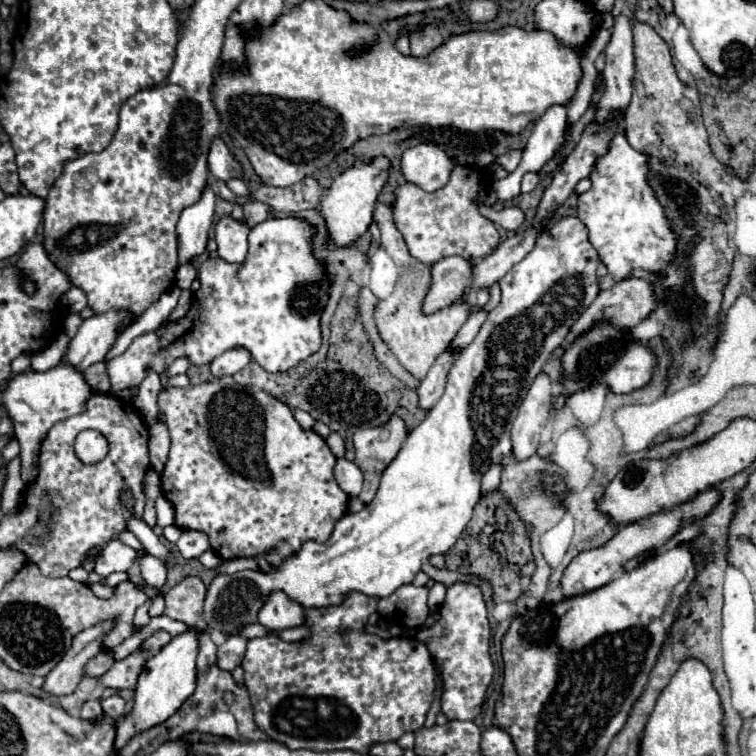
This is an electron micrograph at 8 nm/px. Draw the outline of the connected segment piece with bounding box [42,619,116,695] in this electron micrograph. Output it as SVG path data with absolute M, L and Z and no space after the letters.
M100 621L90 629L82 631L80 635L76 635L68 653L46 675L42 689L52 695L70 695L72 691L76 691L80 679L84 677L84 667L88 659L96 657L104 649L104 635L112 629L112 623L116 621Z

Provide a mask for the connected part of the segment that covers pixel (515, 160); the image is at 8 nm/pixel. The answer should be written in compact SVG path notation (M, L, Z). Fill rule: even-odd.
M514 149L514 151L508 151L506 155L500 155L496 161L498 161L508 173L512 173L520 163L522 153L524 153L524 149Z

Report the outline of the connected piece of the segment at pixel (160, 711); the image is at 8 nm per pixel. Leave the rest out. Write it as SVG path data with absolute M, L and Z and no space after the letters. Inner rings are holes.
M188 631L188 633L174 637L166 647L160 649L158 655L154 655L144 665L144 669L138 677L136 691L134 691L132 709L116 725L116 739L114 739L116 751L120 751L134 735L138 735L138 733L142 733L154 725L164 723L194 693L194 687L196 687L196 653L198 653L198 637L194 631Z

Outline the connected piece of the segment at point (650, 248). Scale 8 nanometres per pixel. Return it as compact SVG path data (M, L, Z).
M618 133L610 143L610 151L596 161L596 169L590 175L592 187L578 197L578 219L586 223L590 231L590 243L598 251L600 261L608 267L608 273L616 279L624 279L634 267L642 267L650 273L660 273L664 271L676 249L676 235L670 231L670 223L664 217L664 211L646 181L646 173L646 157L628 145L624 133Z

